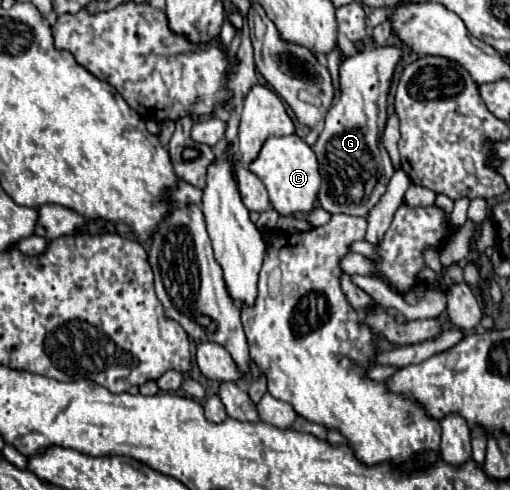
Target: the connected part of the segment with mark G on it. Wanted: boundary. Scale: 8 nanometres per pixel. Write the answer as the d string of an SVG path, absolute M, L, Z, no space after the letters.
M369 35L355 55L345 55L339 65L341 95L325 115L323 131L313 145L319 161L323 187L319 203L329 213L367 215L375 201L383 195L389 177L393 175L391 157L383 145L383 131L387 123L387 97L395 67L403 51L397 45L375 45Z

